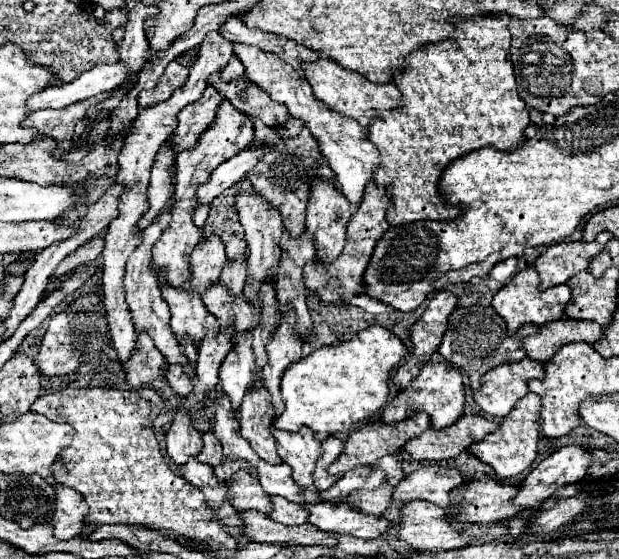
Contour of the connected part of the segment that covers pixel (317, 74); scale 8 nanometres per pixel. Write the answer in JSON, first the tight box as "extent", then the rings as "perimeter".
{"extent":[303,58,403,128],"perimeter":[[[319,58],[313,64],[305,64],[303,68],[305,68],[305,78],[311,84],[315,98],[325,102],[327,106],[331,106],[331,110],[335,110],[337,114],[343,114],[347,118],[357,120],[363,128],[371,126],[373,118],[377,118],[381,112],[401,110],[401,106],[403,106],[401,92],[393,82],[389,82],[389,84],[373,84],[365,76],[361,76],[361,74],[357,74],[353,70],[345,70],[337,62],[325,60],[325,58]]]}

